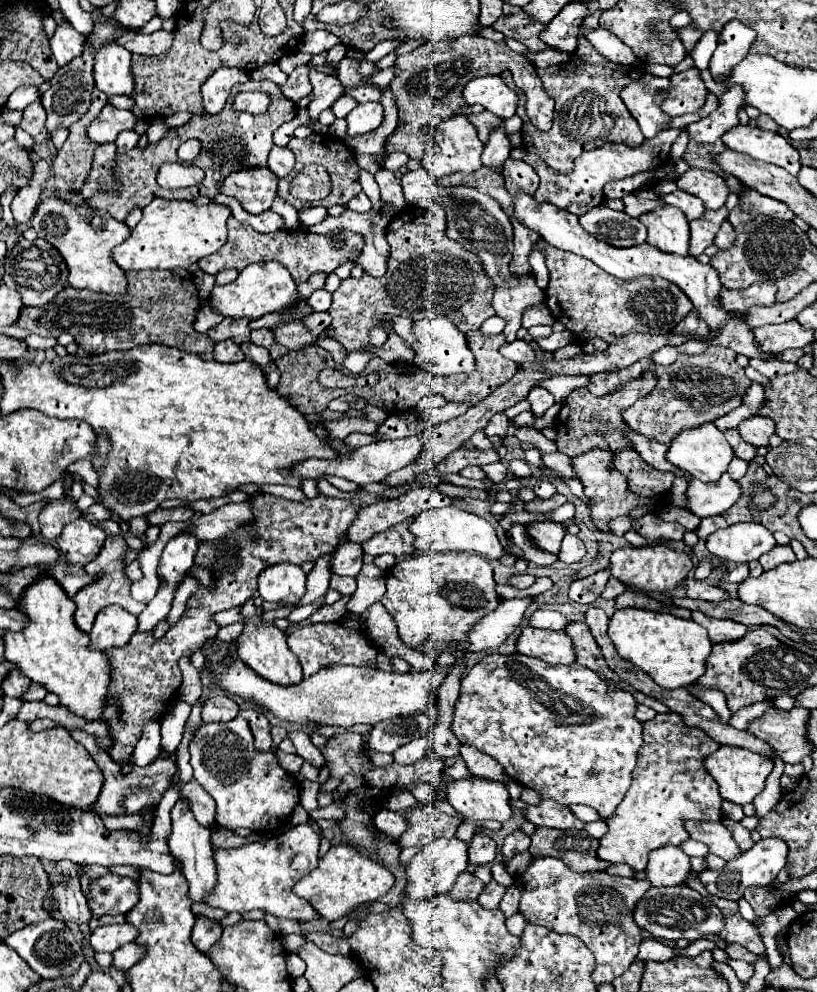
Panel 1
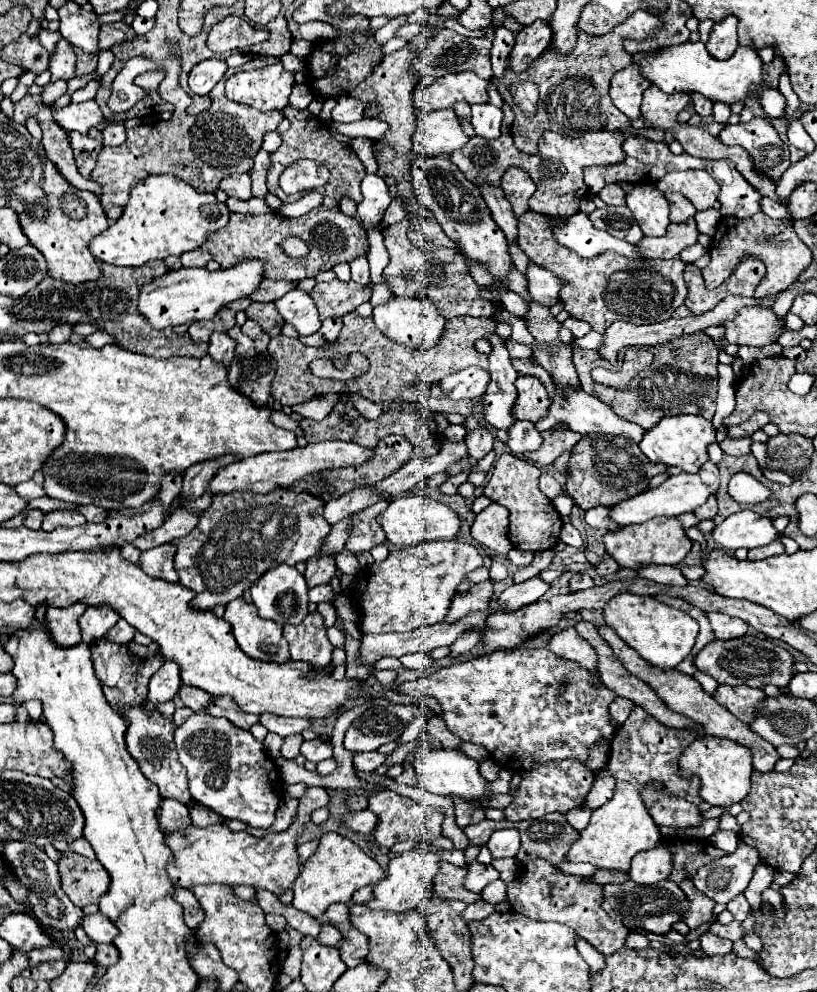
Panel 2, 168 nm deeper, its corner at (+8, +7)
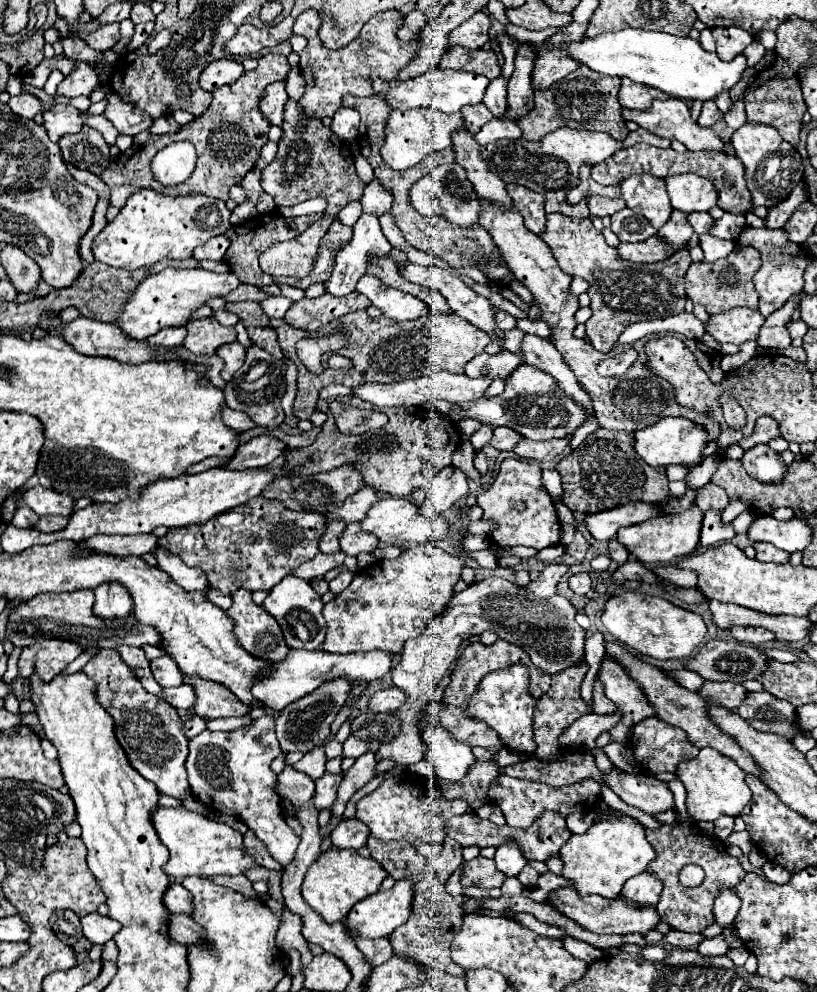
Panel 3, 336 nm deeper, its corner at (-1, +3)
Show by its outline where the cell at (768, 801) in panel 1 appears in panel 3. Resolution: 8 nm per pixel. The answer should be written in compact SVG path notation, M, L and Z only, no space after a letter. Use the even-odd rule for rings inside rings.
M742 830L742 832L734 832L730 834L730 838L726 840L726 844L736 844L742 848L742 854L748 856L750 850L752 850L752 838L750 838L750 832L748 830Z

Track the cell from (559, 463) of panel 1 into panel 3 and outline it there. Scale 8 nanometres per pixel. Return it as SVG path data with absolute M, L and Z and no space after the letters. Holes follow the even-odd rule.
M494 428L494 436L490 440L490 444L498 450L514 450L516 444L522 440L522 436L516 436L516 432L512 432L512 428Z

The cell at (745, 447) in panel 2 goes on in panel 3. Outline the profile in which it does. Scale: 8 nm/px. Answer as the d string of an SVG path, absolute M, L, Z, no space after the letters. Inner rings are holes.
M758 444L746 450L740 462L746 472L760 482L780 482L786 472L786 464L774 450L768 448L768 444Z

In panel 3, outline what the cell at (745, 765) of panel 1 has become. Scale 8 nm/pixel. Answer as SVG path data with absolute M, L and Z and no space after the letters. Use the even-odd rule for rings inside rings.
M704 748L698 752L696 758L682 762L676 770L678 778L682 780L682 784L686 786L686 806L688 812L694 820L718 820L720 816L738 816L744 806L750 802L752 792L746 784L746 772L728 756L712 750L712 748Z

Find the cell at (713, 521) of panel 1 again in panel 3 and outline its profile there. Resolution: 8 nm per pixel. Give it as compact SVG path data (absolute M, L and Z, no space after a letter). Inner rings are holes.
M708 482L706 486L698 488L698 500L696 500L696 506L700 506L702 512L708 512L708 510L718 510L718 512L724 512L726 506L728 506L728 494L724 492L724 488Z

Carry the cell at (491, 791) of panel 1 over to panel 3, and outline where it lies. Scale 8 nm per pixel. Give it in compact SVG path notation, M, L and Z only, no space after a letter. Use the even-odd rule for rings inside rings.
M436 718L426 726L422 740L426 744L424 758L436 768L438 778L446 782L460 782L476 764L472 748L452 740L448 736L448 730L444 730Z

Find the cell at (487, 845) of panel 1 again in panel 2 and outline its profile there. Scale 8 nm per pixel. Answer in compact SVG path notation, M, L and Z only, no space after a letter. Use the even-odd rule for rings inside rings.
M453 798L453 804L455 804L455 816L457 816L459 828L465 828L467 824L477 824L479 820L485 818L485 810L483 810L481 802Z

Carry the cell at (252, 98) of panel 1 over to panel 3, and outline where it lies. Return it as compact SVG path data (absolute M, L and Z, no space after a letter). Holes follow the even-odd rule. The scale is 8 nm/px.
M280 80L276 84L268 84L268 88L264 88L264 96L260 96L260 112L270 120L270 124L280 126L284 120L286 102L288 102L286 82Z

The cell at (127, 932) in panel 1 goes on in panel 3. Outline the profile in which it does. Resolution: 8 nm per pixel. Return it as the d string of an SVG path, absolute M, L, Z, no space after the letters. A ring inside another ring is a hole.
M92 912L88 916L82 916L80 918L80 924L82 924L84 936L92 944L106 944L120 930L120 922L116 922L116 920L108 918L108 916L100 916L98 912Z

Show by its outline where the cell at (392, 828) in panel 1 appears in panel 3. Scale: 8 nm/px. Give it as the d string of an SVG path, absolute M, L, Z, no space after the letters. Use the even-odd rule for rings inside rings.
M350 818L350 820L342 820L334 830L332 830L332 844L336 848L362 848L366 846L368 842L368 834L370 834L370 828L356 820L356 818Z

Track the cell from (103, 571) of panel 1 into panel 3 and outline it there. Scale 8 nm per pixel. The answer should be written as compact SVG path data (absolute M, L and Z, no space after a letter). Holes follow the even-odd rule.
M42 640L22 650L18 668L20 674L28 678L36 666L38 676L48 682L56 674L60 674L72 660L76 660L82 652L84 648L80 648L80 644L72 644L72 640Z

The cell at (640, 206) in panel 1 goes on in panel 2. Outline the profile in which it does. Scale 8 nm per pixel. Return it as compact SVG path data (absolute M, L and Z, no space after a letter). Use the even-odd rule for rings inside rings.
M607 184L601 192L597 192L597 196L609 206L623 206L625 204L625 192L617 184Z

